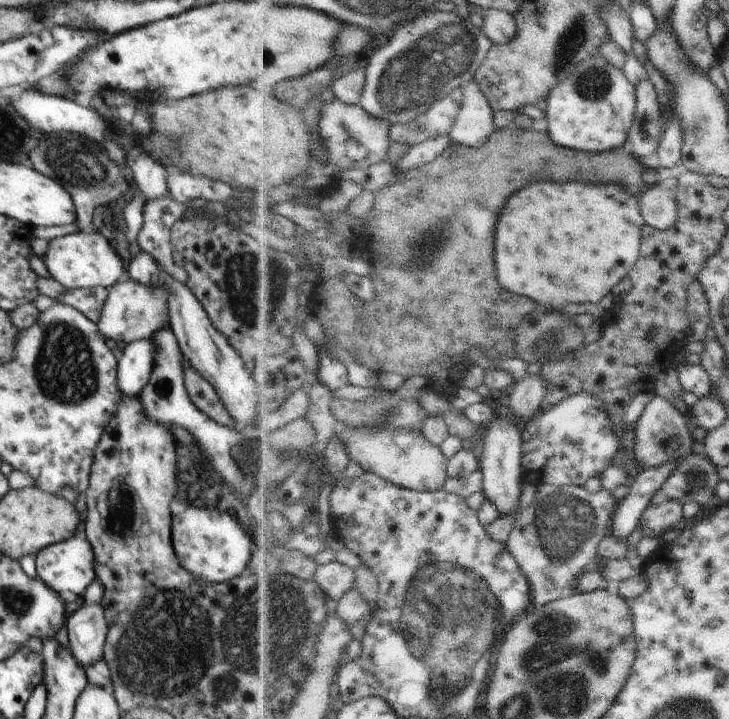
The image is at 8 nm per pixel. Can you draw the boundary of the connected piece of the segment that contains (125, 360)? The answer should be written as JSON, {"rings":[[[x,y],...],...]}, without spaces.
{"rings":[[[152,339],[126,344],[118,360],[117,383],[121,396],[136,396],[152,376],[156,346]]]}

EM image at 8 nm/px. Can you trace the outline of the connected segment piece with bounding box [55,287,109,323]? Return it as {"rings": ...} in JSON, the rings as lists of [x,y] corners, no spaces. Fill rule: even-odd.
{"rings":[[[106,287],[65,289],[55,302],[70,305],[97,323],[108,293]]]}

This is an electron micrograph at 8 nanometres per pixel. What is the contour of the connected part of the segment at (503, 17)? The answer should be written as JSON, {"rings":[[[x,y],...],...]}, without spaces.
{"rings":[[[504,9],[485,10],[482,28],[495,44],[510,44],[518,34],[518,22],[514,13]]]}

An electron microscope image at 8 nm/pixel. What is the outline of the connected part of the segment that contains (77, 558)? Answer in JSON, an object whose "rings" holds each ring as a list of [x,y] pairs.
{"rings":[[[76,534],[68,540],[42,548],[35,555],[35,565],[33,573],[36,573],[37,578],[63,596],[82,597],[95,579],[93,548],[84,535]]]}

